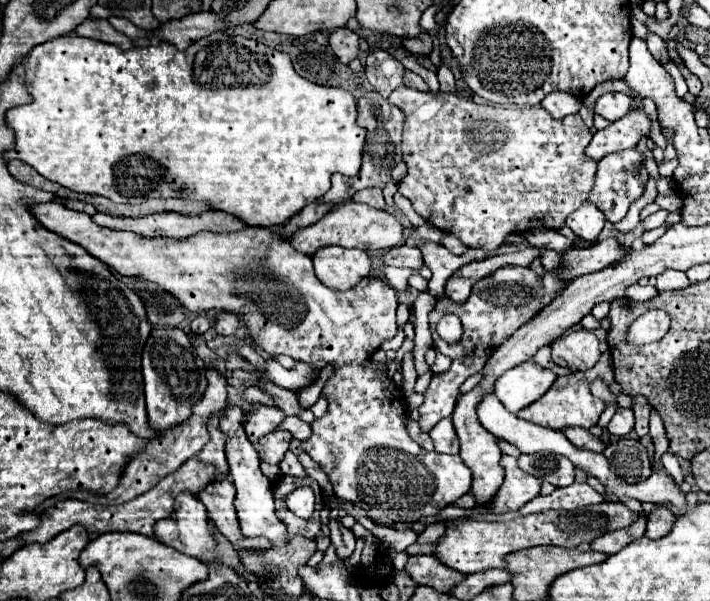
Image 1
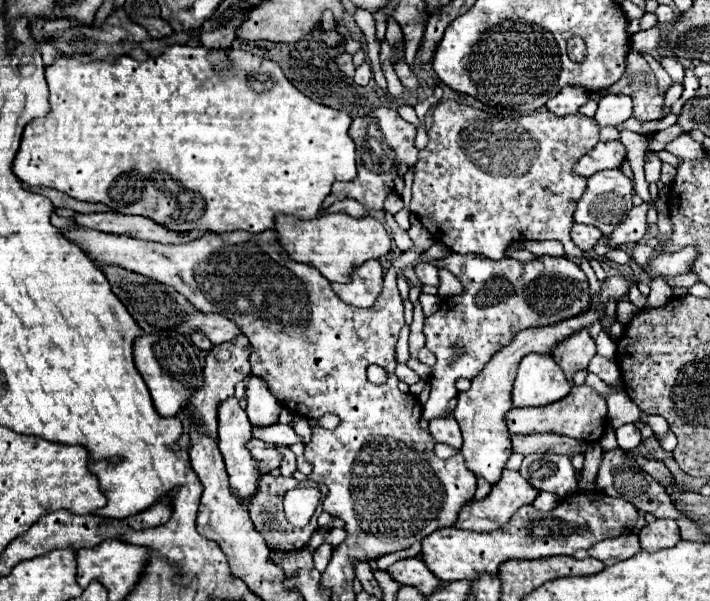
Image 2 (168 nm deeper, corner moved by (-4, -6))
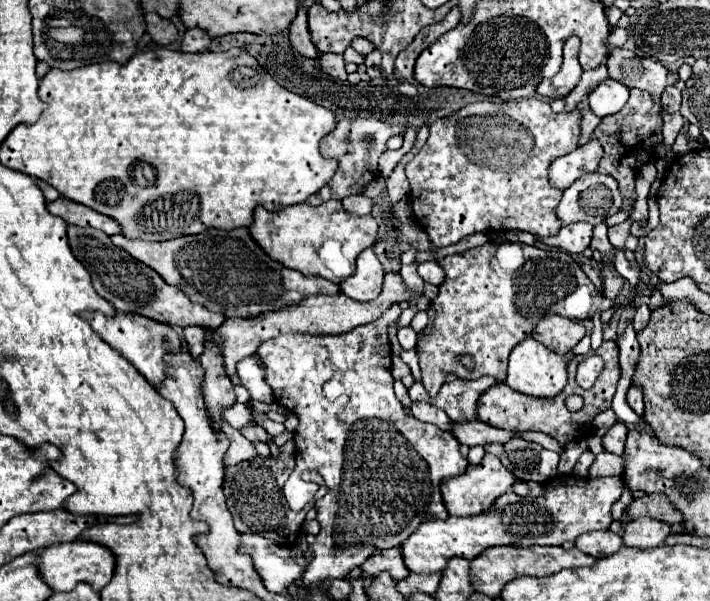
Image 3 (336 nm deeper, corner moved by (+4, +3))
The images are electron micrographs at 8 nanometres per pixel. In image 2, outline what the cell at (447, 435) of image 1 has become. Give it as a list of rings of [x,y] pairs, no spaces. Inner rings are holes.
[[[452,416],[448,418],[436,418],[430,422],[430,434],[434,436],[436,442],[448,444],[456,450],[460,450],[462,446],[462,436],[460,436],[460,428],[456,424],[456,420]]]

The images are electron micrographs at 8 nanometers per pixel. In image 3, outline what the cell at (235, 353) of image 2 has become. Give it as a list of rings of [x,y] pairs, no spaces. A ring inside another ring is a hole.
[[[386,273],[384,277],[384,289],[382,293],[368,303],[360,303],[354,301],[350,297],[346,297],[344,293],[338,295],[310,295],[310,299],[304,299],[304,303],[292,303],[286,309],[280,311],[268,311],[264,315],[252,317],[252,319],[244,319],[244,317],[232,317],[226,319],[216,333],[222,337],[222,353],[224,353],[224,365],[228,375],[236,373],[236,363],[244,357],[250,357],[256,353],[256,349],[260,347],[260,343],[280,335],[280,333],[308,333],[308,335],[340,335],[346,333],[358,325],[366,325],[374,319],[378,319],[390,305],[394,303],[402,303],[408,301],[412,297],[412,293],[404,287],[400,273]]]

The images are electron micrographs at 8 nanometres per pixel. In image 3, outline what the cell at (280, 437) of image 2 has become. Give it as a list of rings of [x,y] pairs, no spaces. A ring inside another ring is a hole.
[[[234,403],[232,407],[224,409],[224,421],[228,421],[228,423],[230,423],[232,427],[236,427],[236,429],[242,429],[244,425],[254,423],[248,405],[242,405],[242,403]]]

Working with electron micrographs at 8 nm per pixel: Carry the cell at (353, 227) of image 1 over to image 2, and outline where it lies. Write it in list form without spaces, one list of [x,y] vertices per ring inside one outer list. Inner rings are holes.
[[[328,214],[312,220],[298,220],[292,216],[276,216],[276,234],[280,244],[292,260],[312,264],[330,282],[346,282],[348,272],[372,258],[382,258],[392,248],[392,238],[372,216],[352,218],[344,214]]]

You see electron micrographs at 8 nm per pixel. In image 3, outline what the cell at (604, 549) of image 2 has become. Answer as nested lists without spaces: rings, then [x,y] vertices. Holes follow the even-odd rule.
[[[590,531],[576,539],[576,547],[596,559],[608,557],[622,547],[622,537],[612,531]]]

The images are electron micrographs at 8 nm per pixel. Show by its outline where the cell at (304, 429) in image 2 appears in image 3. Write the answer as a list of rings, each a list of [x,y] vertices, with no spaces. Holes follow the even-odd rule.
[[[291,439],[280,448],[279,459],[271,455],[267,459],[258,457],[258,459],[252,459],[252,463],[238,463],[238,465],[226,467],[222,487],[224,487],[228,511],[232,513],[232,519],[240,533],[266,535],[266,539],[272,539],[284,547],[292,547],[296,543],[298,531],[306,517],[306,509],[300,513],[294,513],[288,507],[286,499],[282,497],[282,485],[286,483],[286,479],[295,466],[294,454],[295,443]]]

